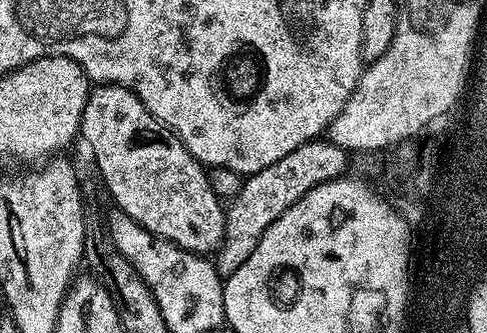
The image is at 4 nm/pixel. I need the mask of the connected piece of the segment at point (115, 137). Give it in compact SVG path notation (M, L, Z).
M98 84L96 87L90 88L89 98L83 107L83 115L81 116L80 136L85 136L85 141L89 144L89 149L93 152L93 161L97 164L97 169L101 172L101 177L105 180L105 189L113 196L113 201L120 212L126 213L131 219L135 219L135 223L142 225L147 231L151 231L156 237L167 239L171 243L175 243L179 247L183 247L192 253L200 253L209 255L220 246L222 238L225 237L225 209L222 202L217 197L215 191L211 189L208 183L208 175L206 166L195 160L191 155L191 151L187 151L187 147L177 138L176 135L161 121L156 121L151 115L151 111L147 111L147 107L136 97L129 89L124 89L122 85L106 85Z

